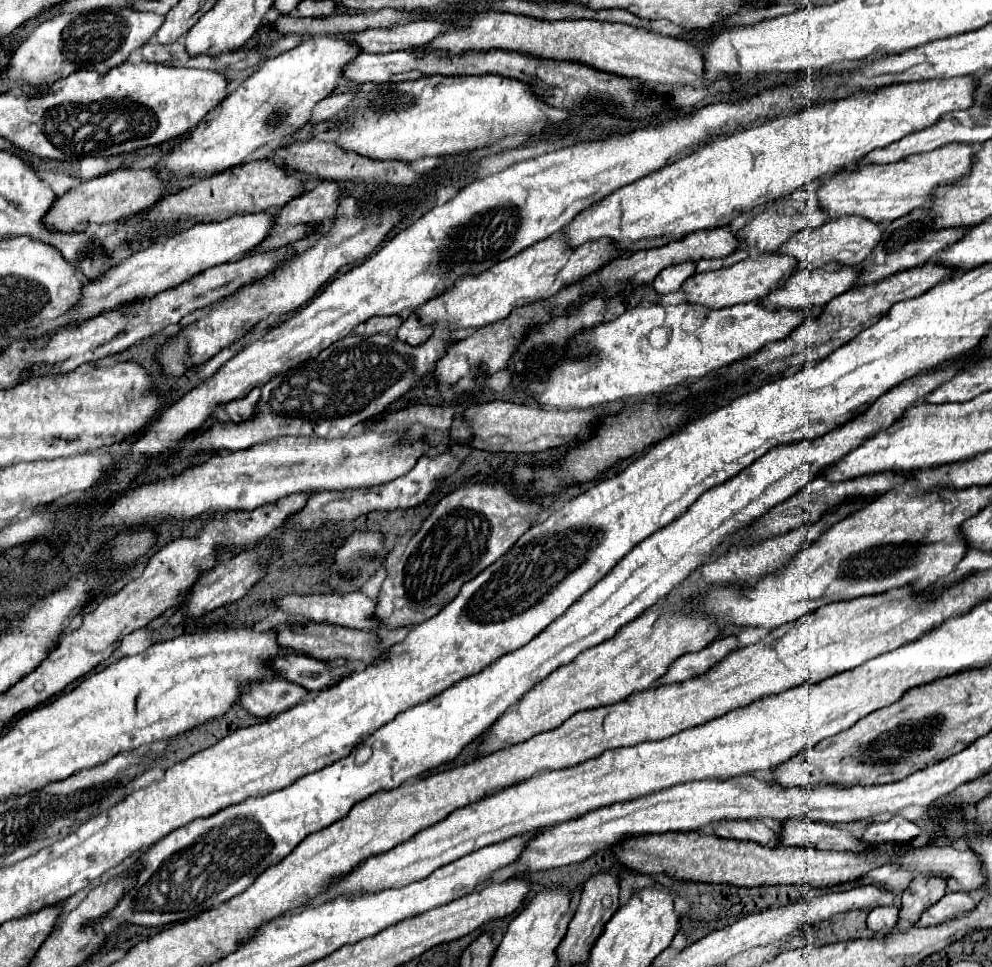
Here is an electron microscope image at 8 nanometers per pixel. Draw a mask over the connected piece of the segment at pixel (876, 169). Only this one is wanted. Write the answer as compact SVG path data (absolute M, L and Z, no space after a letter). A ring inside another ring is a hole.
M946 144L926 154L908 156L894 164L868 164L856 172L844 172L834 178L826 178L818 188L812 190L810 202L816 202L820 208L828 210L830 218L856 214L870 218L872 222L892 222L900 216L906 216L914 208L932 202L936 188L966 178L966 174L970 174L970 166L974 164L974 154L976 146Z

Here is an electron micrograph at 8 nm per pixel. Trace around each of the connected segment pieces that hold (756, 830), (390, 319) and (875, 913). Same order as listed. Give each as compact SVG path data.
M720 820L716 822L714 834L720 838L750 840L750 842L770 844L770 846L778 844L778 836L760 820Z
M372 316L356 328L356 334L370 336L370 334L378 334L378 332L390 332L392 328L398 328L400 324L402 324L400 316Z
M882 906L882 908L874 908L868 914L868 928L878 934L878 936L886 936L894 930L894 926L898 924L898 908L896 906Z

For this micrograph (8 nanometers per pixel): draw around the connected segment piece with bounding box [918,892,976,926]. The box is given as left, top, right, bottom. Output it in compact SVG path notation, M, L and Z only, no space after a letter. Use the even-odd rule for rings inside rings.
M948 892L940 898L940 902L936 902L934 906L930 906L930 910L922 912L922 918L918 918L918 924L928 926L928 924L938 924L944 922L960 912L968 912L976 906L976 900L966 894L966 892Z

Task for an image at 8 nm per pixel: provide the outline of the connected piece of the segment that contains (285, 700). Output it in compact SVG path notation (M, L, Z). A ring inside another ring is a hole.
M274 678L248 686L240 696L240 704L258 718L270 718L296 706L306 694L308 690L302 690L302 686Z

